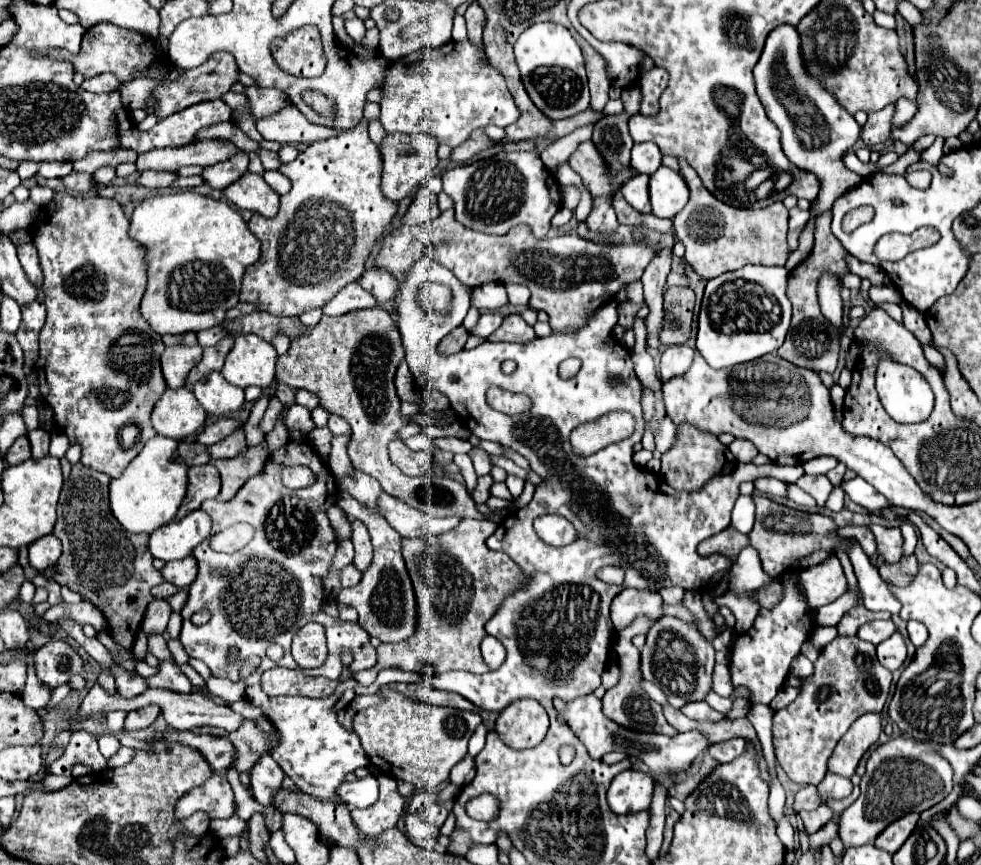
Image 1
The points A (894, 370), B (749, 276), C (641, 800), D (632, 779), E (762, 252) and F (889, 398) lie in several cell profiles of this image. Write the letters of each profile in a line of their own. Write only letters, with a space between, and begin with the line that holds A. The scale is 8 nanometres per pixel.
A F
B
C D
E

